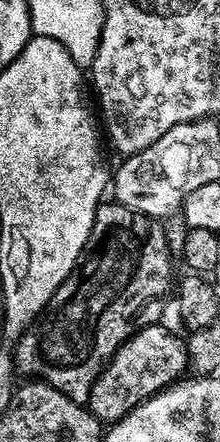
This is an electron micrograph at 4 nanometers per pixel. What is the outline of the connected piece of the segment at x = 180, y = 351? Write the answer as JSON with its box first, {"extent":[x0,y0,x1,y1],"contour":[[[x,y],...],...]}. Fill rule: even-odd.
{"extent":[88,326,188,423],"contour":[[[162,326],[139,327],[129,339],[118,346],[117,353],[96,377],[88,406],[99,423],[119,423],[131,409],[170,384],[177,383],[187,374],[188,356],[184,339]]]}

